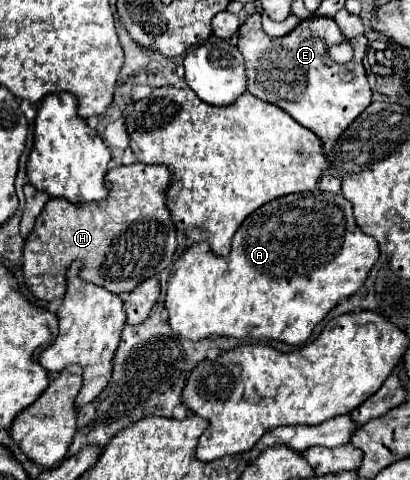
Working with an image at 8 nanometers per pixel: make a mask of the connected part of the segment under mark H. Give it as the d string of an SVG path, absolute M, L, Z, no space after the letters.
M133 163L111 169L107 173L107 181L111 185L111 193L105 201L75 205L65 199L51 199L41 211L41 217L37 217L33 233L25 241L23 249L23 275L37 299L53 301L55 297L65 295L67 269L75 259L81 259L85 265L85 281L93 281L95 285L101 285L117 295L133 291L137 283L143 283L145 279L151 279L173 265L173 255L177 251L177 229L165 203L165 191L171 183L171 171L165 165Z

